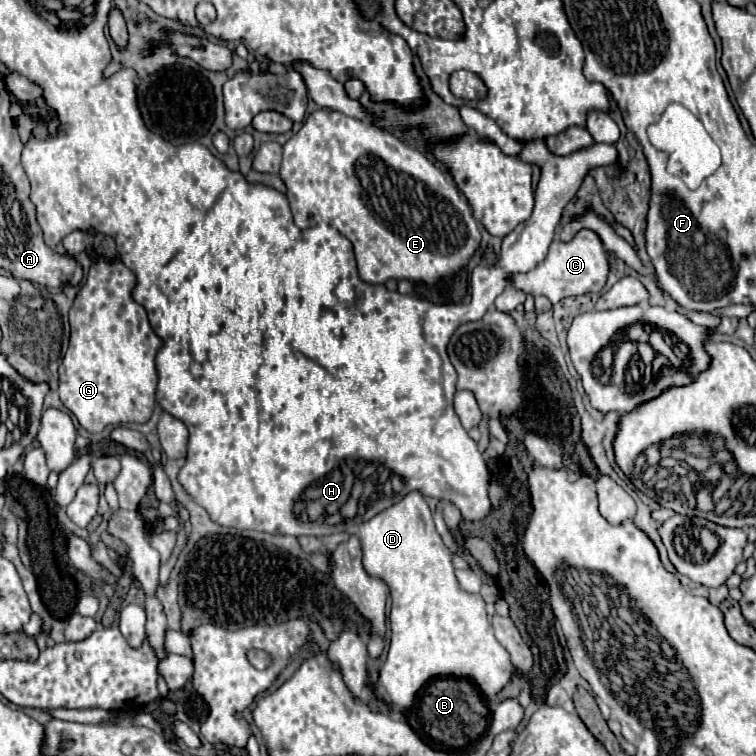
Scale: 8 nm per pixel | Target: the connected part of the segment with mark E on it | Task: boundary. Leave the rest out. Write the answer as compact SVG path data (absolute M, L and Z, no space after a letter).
M316 110L314 114L308 116L308 120L304 122L304 126L300 128L300 132L296 132L284 146L284 158L282 158L282 166L280 166L280 176L286 182L286 196L290 200L290 210L294 216L294 224L302 228L302 222L326 222L330 226L334 226L342 236L346 236L352 244L354 244L354 252L356 252L356 260L358 260L358 272L360 278L368 284L384 284L386 280L394 278L394 280L414 280L414 282L426 282L426 284L436 284L442 278L450 278L454 276L460 268L466 266L468 258L478 250L480 246L480 228L478 222L474 220L468 202L460 196L456 184L436 166L432 164L422 152L418 152L416 148L404 144L402 140L394 138L390 132L380 130L376 126L372 126L370 122L364 120L356 120L350 116L344 116L342 112L330 112L330 110Z

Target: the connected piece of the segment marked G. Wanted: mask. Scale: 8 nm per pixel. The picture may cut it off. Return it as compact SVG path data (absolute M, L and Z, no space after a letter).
M116 258L112 262L106 262L106 260L98 260L90 266L90 272L86 276L86 282L80 286L76 298L74 298L74 304L70 308L70 326L72 326L72 332L70 332L70 346L64 354L64 360L60 364L60 370L58 370L58 376L60 376L60 400L62 404L76 416L76 420L80 422L80 426L86 430L86 432L102 432L106 426L118 426L118 424L132 424L132 422L148 422L150 416L152 416L152 410L154 410L154 404L156 404L156 398L154 398L154 392L156 392L156 380L158 380L158 374L156 374L156 364L154 364L154 358L158 354L158 350L162 348L162 340L156 336L156 332L150 328L150 322L148 322L148 316L146 316L146 310L136 304L132 300L132 288L136 284L136 276Z

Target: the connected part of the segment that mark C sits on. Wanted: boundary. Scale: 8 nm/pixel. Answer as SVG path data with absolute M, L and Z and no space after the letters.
M580 230L570 242L558 242L558 236L556 236L556 240L550 244L546 258L534 270L524 274L512 274L508 282L512 288L524 290L526 294L532 294L532 296L542 294L550 298L552 304L556 304L566 296L600 292L606 284L608 270L610 270L610 260L604 260L604 246L600 238L592 230Z

